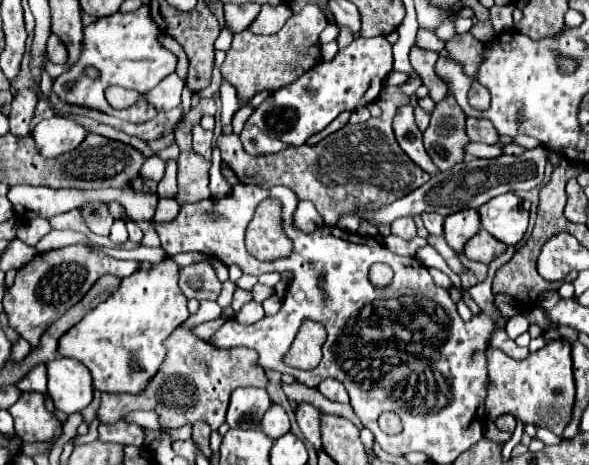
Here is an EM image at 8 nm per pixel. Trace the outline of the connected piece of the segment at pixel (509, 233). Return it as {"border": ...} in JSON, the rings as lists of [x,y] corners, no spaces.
{"border":[[[514,192],[500,194],[478,208],[482,228],[504,244],[518,244],[528,228],[528,212]]]}

